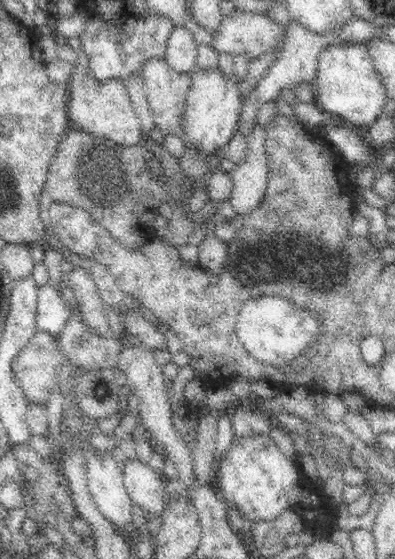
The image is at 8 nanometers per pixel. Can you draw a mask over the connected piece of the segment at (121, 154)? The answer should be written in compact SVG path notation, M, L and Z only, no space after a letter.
M72 126L67 135L59 142L55 152L55 157L51 160L47 181L40 199L40 218L44 225L44 237L42 244L44 246L58 248L62 255L67 255L62 248L58 237L50 227L48 211L52 203L67 204L69 206L81 208L91 216L96 222L99 222L114 240L117 240L121 246L127 250L142 250L142 247L155 238L152 231L152 221L159 213L159 207L163 203L169 202L174 209L176 204L180 206L184 202L188 205L188 200L193 196L194 191L199 184L192 180L190 176L185 174L185 170L179 165L179 158L173 157L169 152L162 149L158 150L158 159L162 163L162 171L166 177L165 187L157 184L157 180L153 180L149 171L147 171L147 155L152 150L150 145L139 145L138 147L127 148L119 145L107 138L101 138L87 132L83 132Z

